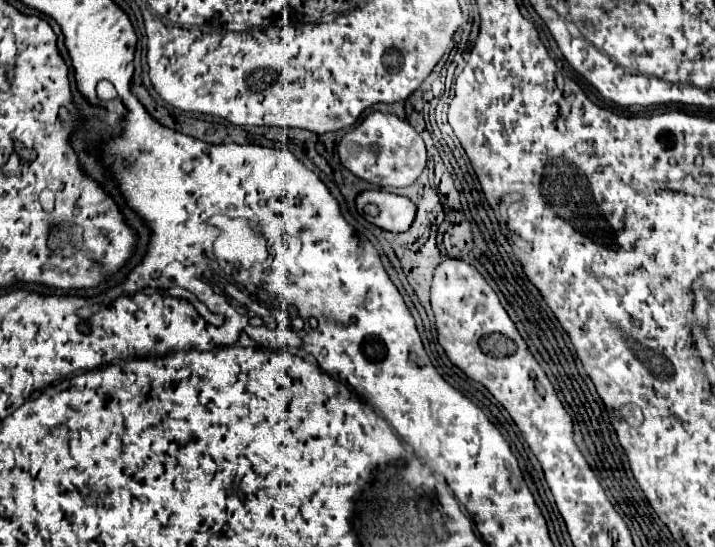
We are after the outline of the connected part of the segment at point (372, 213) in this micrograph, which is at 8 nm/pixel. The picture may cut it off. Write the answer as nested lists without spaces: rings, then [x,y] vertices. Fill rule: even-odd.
[[[362,191],[356,207],[366,221],[392,233],[408,231],[416,217],[416,205],[408,197],[388,191]]]

